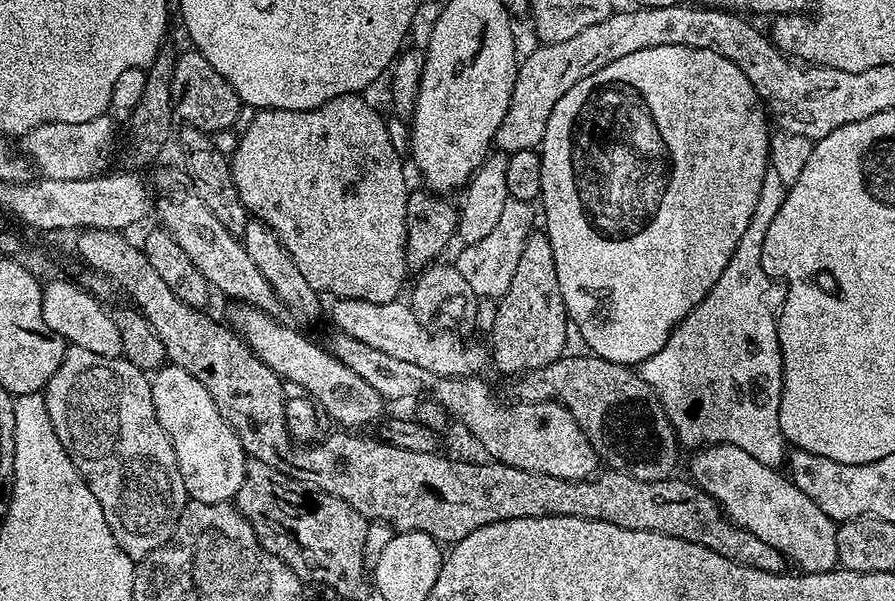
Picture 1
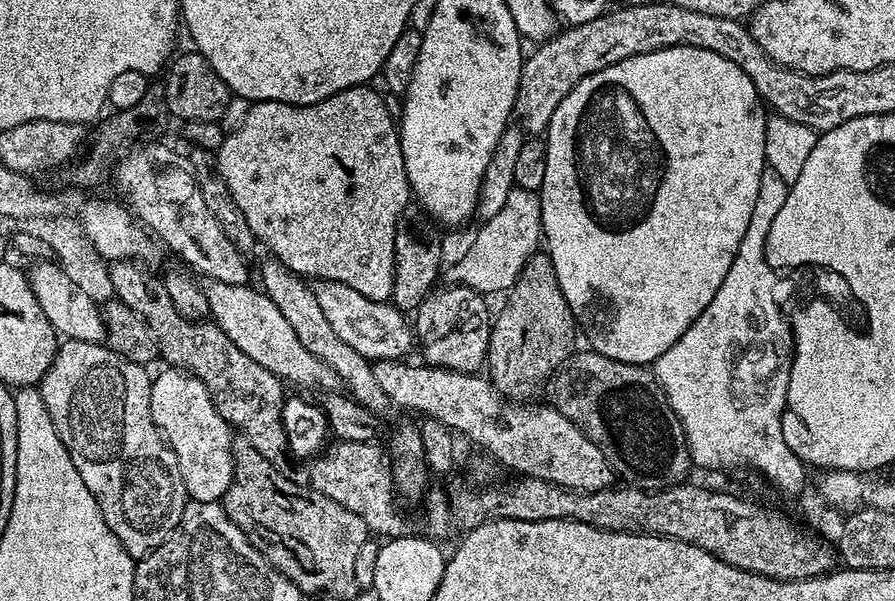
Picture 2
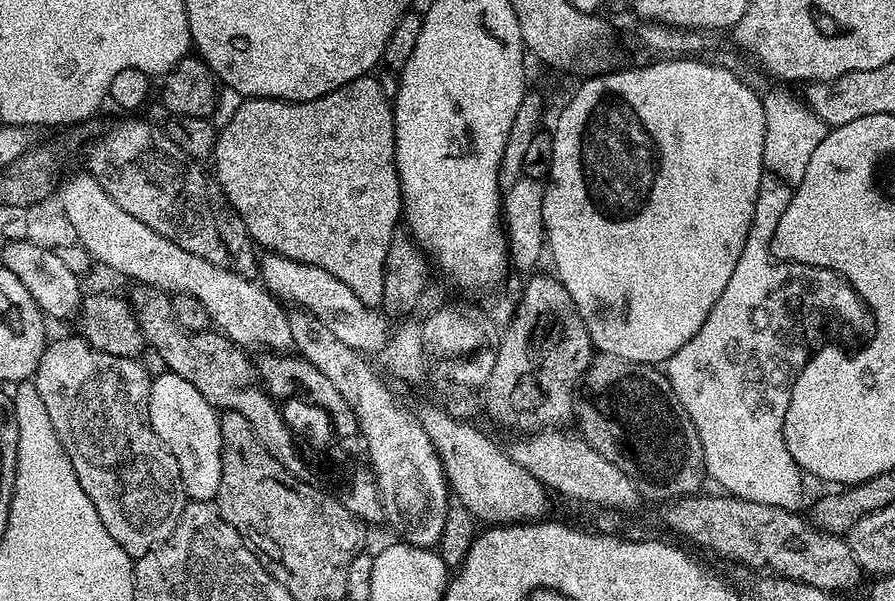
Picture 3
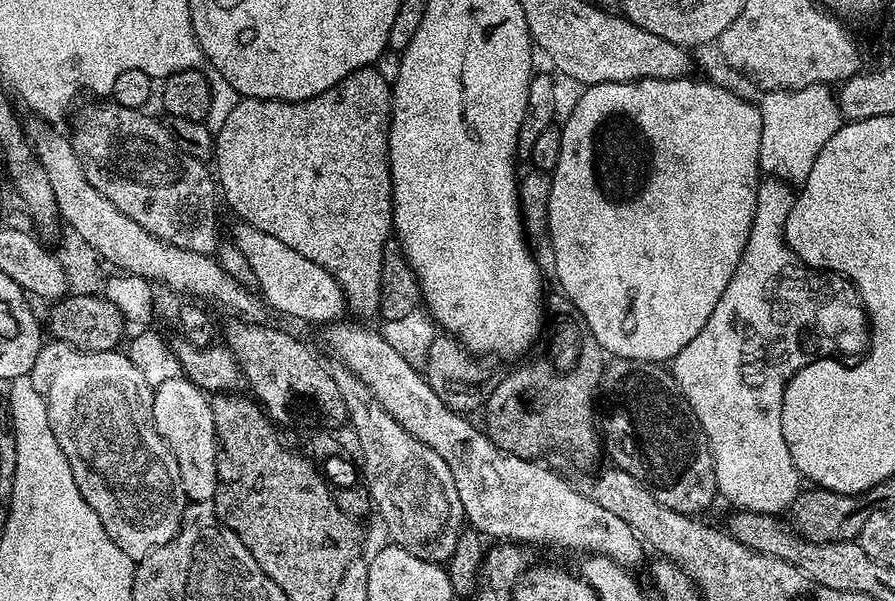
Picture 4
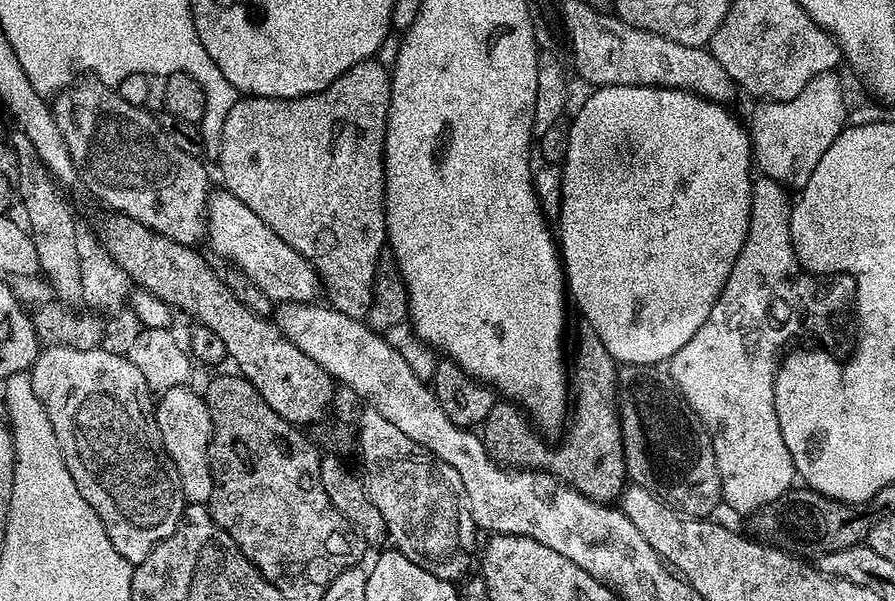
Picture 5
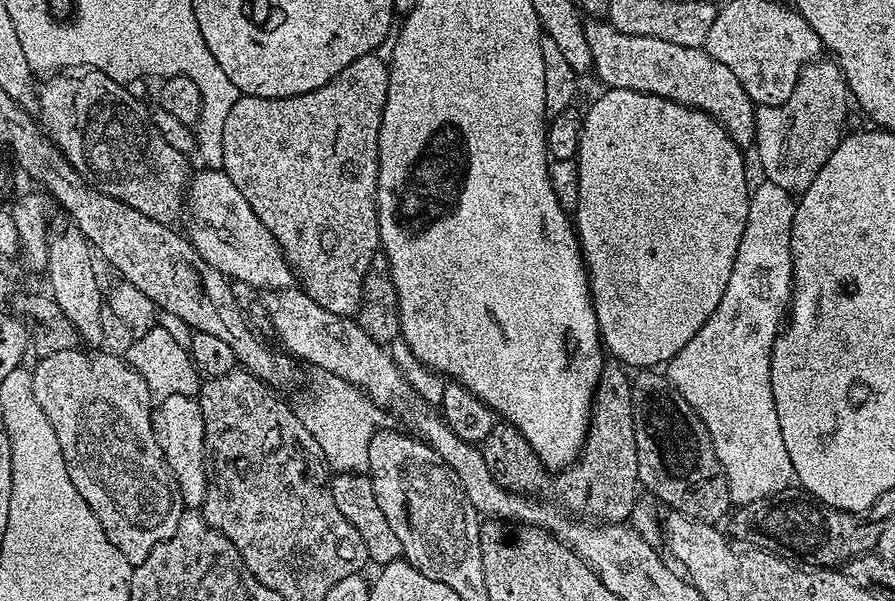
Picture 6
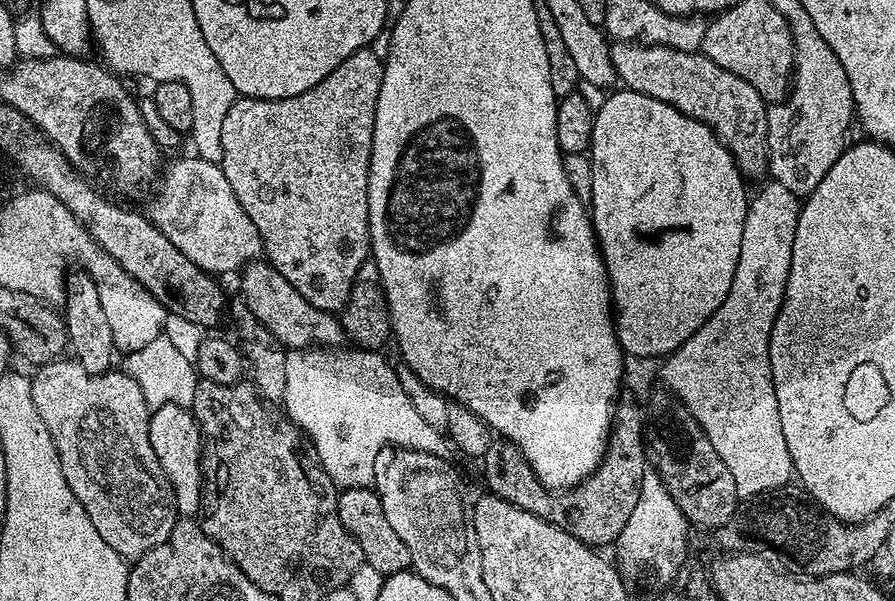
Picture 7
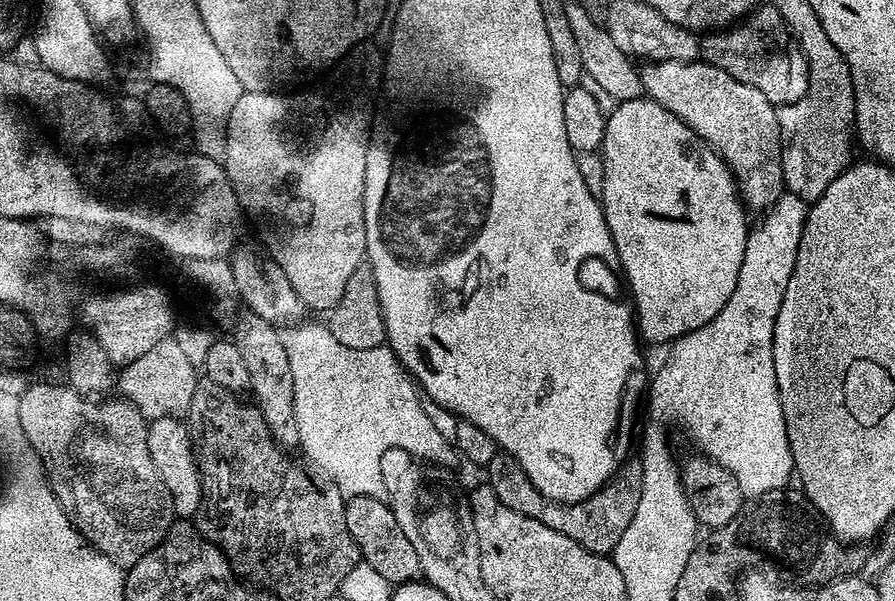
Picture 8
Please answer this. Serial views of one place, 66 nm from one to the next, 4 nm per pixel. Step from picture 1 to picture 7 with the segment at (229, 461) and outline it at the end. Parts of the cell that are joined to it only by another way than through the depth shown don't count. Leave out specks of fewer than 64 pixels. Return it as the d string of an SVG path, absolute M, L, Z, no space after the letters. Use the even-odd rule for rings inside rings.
M167 404L161 408L155 409L148 418L148 433L150 434L150 446L154 446L154 454L174 490L174 502L176 511L181 517L192 518L199 513L200 503L204 497L204 471L200 468L200 449L202 441L200 439L200 427L196 417L191 411L182 406Z

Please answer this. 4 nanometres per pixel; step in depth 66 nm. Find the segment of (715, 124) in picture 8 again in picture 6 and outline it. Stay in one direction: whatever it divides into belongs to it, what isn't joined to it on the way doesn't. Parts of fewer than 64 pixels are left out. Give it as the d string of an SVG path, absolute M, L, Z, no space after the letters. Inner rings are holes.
M594 19L585 23L584 34L590 46L594 75L604 86L638 90L697 108L713 116L740 149L748 150L755 145L757 105L753 104L750 94L742 90L742 82L734 78L734 73L704 48L677 46L675 42L662 42L662 38L622 34L613 24Z

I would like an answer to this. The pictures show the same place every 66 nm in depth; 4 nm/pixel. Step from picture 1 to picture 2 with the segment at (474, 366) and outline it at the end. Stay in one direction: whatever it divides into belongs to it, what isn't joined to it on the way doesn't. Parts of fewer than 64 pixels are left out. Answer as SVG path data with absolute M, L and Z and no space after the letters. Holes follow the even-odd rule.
M329 280L319 281L313 287L313 292L318 298L322 314L333 327L334 334L346 345L367 357L370 362L407 357L407 352L412 348L412 340L414 344L414 328L409 321L408 324L404 321L407 320L405 313L391 302L365 298L358 290Z

